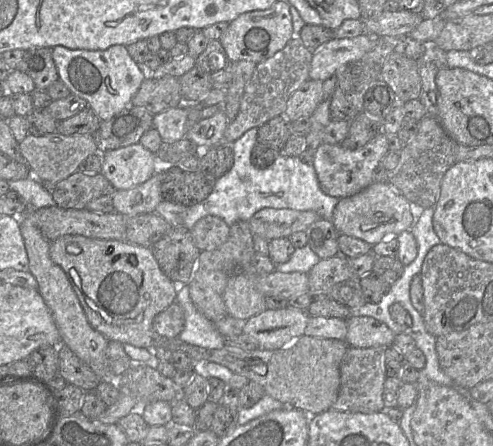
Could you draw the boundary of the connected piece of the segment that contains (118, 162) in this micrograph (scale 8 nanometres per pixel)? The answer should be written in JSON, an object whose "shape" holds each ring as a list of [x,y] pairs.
{"shape":[[[139,142],[102,152],[101,168],[115,190],[128,190],[147,181],[159,166],[156,154]]]}

